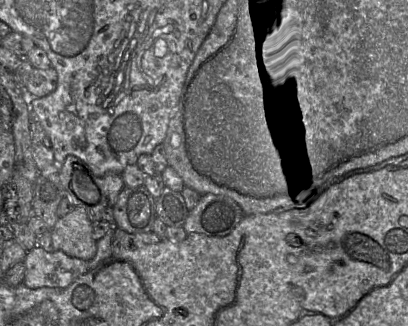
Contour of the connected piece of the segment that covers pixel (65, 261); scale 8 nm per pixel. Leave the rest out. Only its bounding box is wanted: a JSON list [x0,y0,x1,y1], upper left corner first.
[23,247,88,289]

